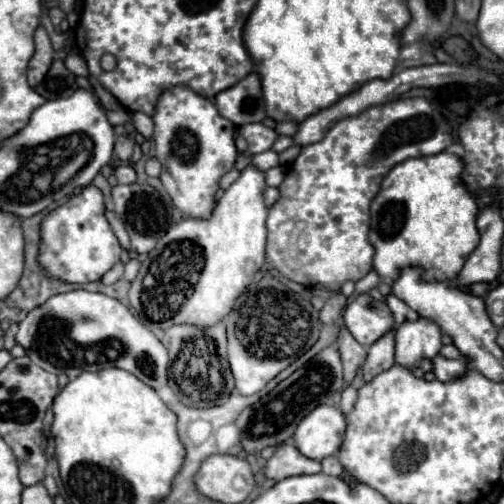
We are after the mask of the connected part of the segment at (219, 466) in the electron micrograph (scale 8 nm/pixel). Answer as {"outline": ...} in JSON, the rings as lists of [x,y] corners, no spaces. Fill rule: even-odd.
{"outline":[[[211,455],[195,473],[195,487],[203,497],[221,503],[241,503],[255,489],[249,463],[235,455]]]}

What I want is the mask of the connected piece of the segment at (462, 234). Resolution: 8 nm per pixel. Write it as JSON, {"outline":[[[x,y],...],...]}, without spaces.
{"outline":[[[437,153],[429,157],[407,159],[401,165],[395,165],[381,183],[379,193],[371,201],[371,227],[369,243],[375,249],[373,269],[381,279],[397,279],[405,267],[421,267],[423,281],[455,279],[461,271],[469,251],[477,247],[477,227],[475,219],[479,207],[467,187],[461,183],[461,157],[451,153]]]}

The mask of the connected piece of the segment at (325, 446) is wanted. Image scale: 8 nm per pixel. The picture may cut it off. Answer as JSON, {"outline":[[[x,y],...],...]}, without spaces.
{"outline":[[[333,405],[315,407],[293,435],[295,447],[309,459],[325,459],[339,451],[345,435],[345,417]]]}

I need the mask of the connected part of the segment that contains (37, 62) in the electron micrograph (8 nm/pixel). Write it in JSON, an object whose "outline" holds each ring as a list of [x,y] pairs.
{"outline":[[[39,25],[35,31],[35,53],[29,61],[29,71],[27,71],[27,79],[31,87],[37,87],[43,81],[51,61],[53,61],[53,47],[45,27]]]}

